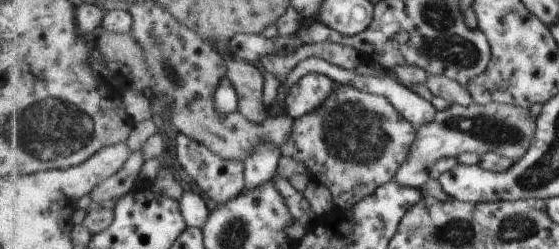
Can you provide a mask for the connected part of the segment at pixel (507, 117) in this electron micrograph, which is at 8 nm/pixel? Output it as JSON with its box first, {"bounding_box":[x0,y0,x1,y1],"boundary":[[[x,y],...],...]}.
{"bounding_box":[394,101,538,189],"boundary":[[[496,101],[487,105],[476,102],[468,106],[455,104],[446,110],[437,111],[430,124],[417,129],[417,137],[408,160],[398,170],[394,180],[407,187],[420,189],[431,177],[429,170],[437,160],[444,157],[458,158],[463,152],[483,155],[492,151],[517,163],[533,145],[537,128],[536,118],[538,116],[532,116],[529,108]]]}

